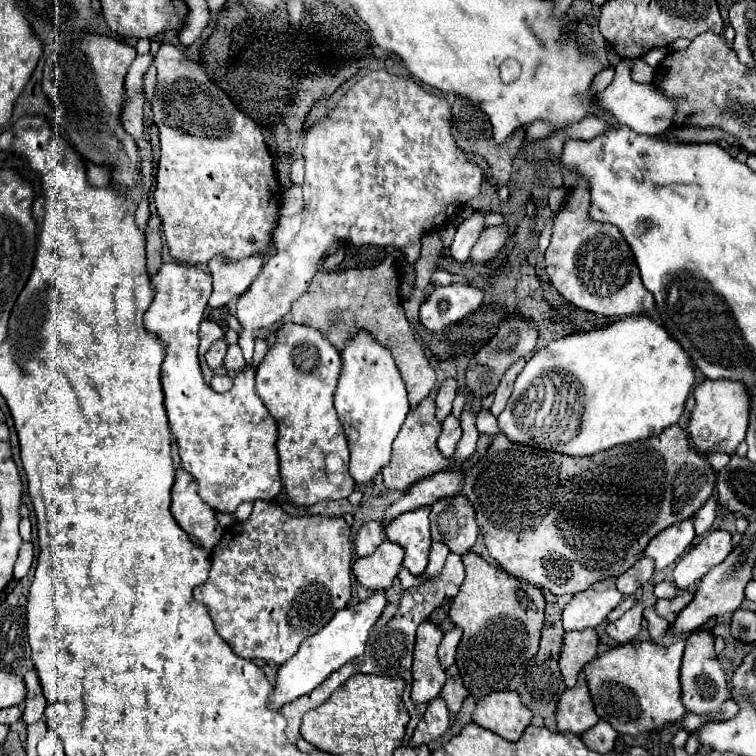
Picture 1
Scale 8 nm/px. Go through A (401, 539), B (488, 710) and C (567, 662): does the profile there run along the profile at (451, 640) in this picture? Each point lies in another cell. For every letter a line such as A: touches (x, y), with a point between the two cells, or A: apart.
A: apart
B: apart
C: apart

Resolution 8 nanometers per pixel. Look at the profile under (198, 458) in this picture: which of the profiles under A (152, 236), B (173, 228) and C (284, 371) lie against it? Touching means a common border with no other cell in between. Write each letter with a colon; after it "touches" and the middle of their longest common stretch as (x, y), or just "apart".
A: touches (159, 268)
B: touches (185, 263)
C: touches (277, 430)

